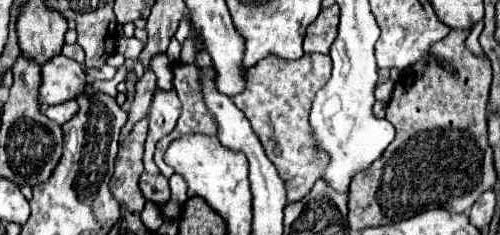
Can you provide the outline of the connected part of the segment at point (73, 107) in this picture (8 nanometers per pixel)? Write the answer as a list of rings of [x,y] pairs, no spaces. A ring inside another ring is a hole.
[[[69,101],[69,103],[63,103],[63,105],[53,105],[53,107],[47,107],[45,115],[53,121],[57,121],[59,125],[71,121],[75,115],[79,113],[79,103],[77,101]]]

